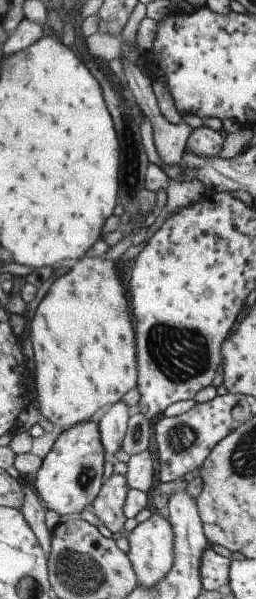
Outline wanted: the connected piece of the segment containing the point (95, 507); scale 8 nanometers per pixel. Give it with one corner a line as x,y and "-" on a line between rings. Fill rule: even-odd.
112,474
102,483
97,497
90,506
91,512
101,521
101,525
111,533
123,530
122,507
128,492
124,476

